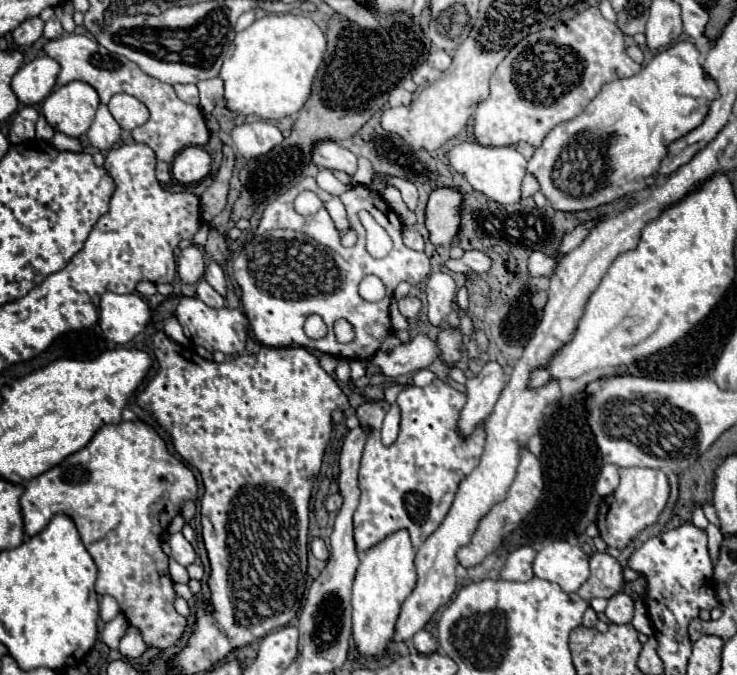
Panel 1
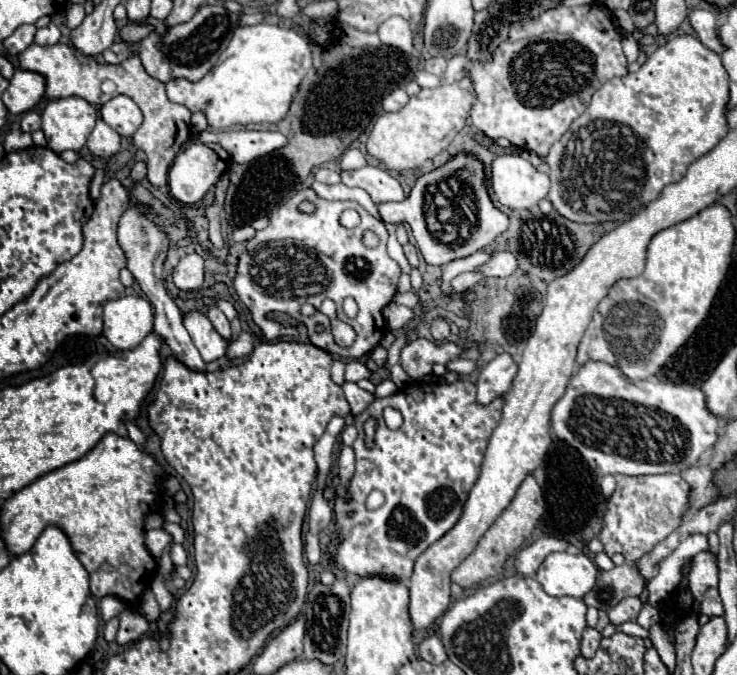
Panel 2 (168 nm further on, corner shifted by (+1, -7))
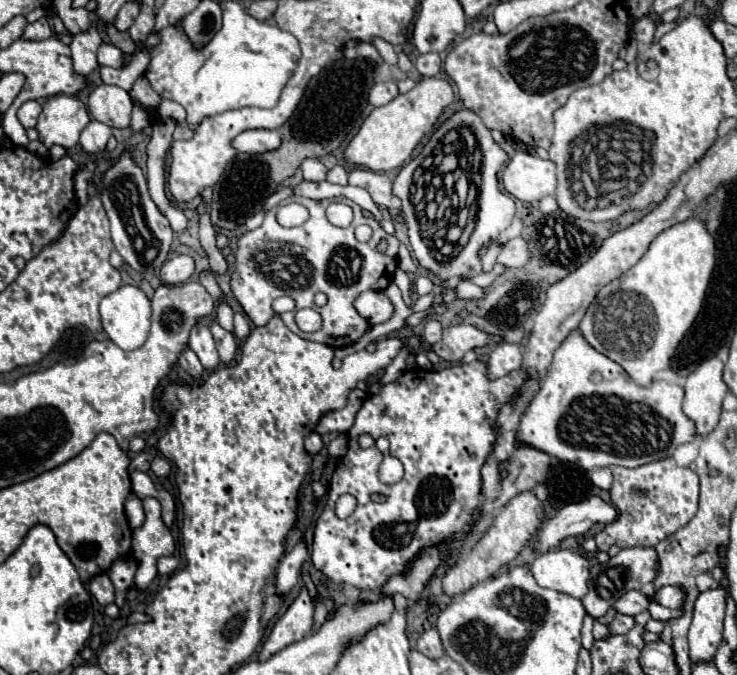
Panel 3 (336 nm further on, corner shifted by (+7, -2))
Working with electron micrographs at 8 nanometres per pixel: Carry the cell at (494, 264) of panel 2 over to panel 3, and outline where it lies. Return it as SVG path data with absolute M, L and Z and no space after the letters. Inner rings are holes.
M521 237L505 243L501 253L497 255L497 263L505 265L507 269L509 267L523 267L527 263L527 259L529 259L529 249L527 249L525 239L521 239Z

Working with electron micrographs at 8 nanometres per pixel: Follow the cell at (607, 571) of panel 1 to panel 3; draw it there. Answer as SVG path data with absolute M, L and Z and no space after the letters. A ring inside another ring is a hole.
M629 547L621 549L615 557L611 557L607 563L597 563L591 567L591 579L589 579L589 593L581 599L587 613L599 619L607 613L607 609L627 591L641 589L643 585L653 581L653 563L657 563L657 553L651 547Z

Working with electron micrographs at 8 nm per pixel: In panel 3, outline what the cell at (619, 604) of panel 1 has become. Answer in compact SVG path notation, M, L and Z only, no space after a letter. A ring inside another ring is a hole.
M627 591L627 593L625 593L623 597L619 597L619 599L615 601L615 605L613 605L613 609L615 609L617 613L629 615L629 617L645 611L647 607L649 607L649 601L647 601L645 593L641 593L641 591Z

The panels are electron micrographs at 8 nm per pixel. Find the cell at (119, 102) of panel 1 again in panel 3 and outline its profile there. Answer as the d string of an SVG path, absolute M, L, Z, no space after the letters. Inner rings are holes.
M103 83L95 87L95 91L89 95L87 105L89 105L89 113L97 121L109 127L117 127L117 129L129 127L133 101L125 89Z

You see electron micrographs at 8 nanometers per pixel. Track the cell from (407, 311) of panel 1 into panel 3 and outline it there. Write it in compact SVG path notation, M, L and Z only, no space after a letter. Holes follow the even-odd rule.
M365 291L365 293L361 293L355 301L355 307L365 319L369 319L371 325L385 323L395 313L393 303L389 301L389 297L383 291Z

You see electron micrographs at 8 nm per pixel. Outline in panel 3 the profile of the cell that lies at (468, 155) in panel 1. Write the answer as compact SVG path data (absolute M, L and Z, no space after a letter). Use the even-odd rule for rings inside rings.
M517 151L501 171L501 183L511 197L535 203L555 193L555 167L547 159Z

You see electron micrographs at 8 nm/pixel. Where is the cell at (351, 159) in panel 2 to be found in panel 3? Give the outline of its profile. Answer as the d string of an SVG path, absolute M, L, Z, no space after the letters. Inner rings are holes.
M335 165L329 175L327 175L327 181L331 183L339 183L339 185L345 185L347 183L347 169L343 165Z

